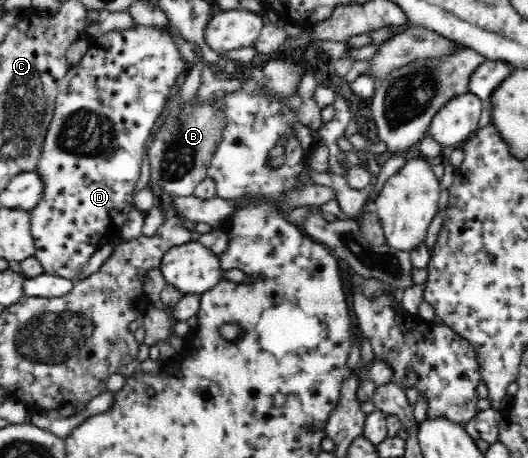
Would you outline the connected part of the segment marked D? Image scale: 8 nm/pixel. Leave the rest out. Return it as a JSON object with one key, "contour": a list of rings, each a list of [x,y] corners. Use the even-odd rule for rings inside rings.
{"contour":[[[138,25],[134,30],[116,30],[103,35],[88,37],[88,40],[88,51],[83,56],[81,63],[77,67],[69,69],[67,75],[60,81],[61,89],[56,95],[54,114],[45,134],[43,147],[41,148],[42,154],[38,157],[34,169],[41,178],[42,192],[36,206],[30,209],[28,215],[29,231],[35,246],[33,256],[43,265],[44,271],[48,275],[63,277],[73,283],[80,280],[80,276],[87,263],[89,263],[89,259],[93,257],[93,253],[121,235],[121,227],[125,225],[127,215],[135,205],[133,191],[135,191],[135,183],[139,179],[143,153],[146,153],[146,146],[149,144],[153,130],[157,126],[161,111],[166,107],[169,96],[171,97],[173,92],[176,91],[175,83],[177,81],[175,79],[177,79],[177,75],[189,70],[189,60],[181,55],[180,50],[167,31],[161,33],[155,31],[152,27]]]}

